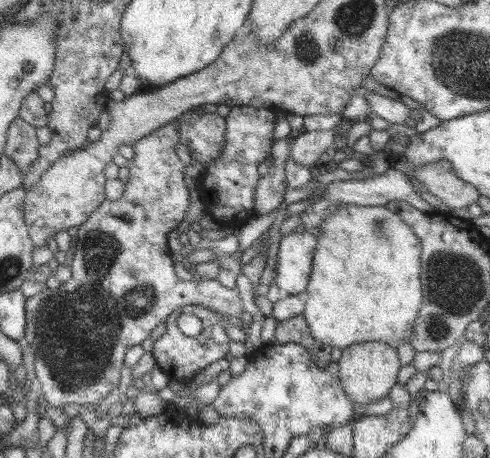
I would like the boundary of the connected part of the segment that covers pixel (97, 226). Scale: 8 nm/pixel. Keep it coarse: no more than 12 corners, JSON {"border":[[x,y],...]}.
{"border":[[175,123],[132,144],[78,225],[70,279],[25,298],[47,406],[93,407],[180,307],[235,288],[174,274],[188,190]]}

